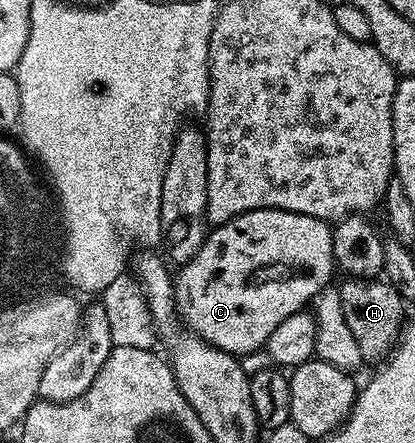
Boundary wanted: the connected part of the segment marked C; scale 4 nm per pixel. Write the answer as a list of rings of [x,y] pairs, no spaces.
[[[256,209],[216,226],[197,254],[176,270],[173,304],[180,324],[188,332],[223,351],[244,355],[264,347],[271,331],[287,315],[302,312],[330,284],[332,273],[335,273],[335,262],[330,222],[282,209]]]

